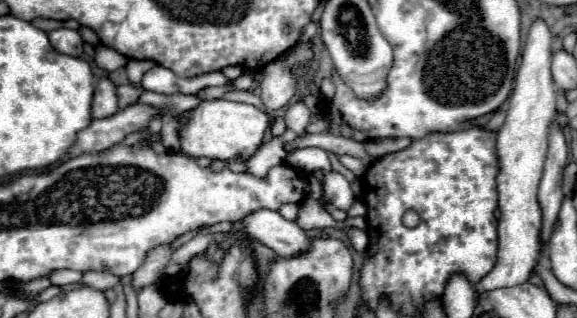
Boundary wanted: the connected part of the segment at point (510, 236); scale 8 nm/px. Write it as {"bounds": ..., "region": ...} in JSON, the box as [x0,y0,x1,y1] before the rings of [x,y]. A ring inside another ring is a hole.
{"bounds":[474,19,556,293],"region":[[[536,19],[530,27],[526,47],[522,53],[522,63],[514,79],[514,91],[508,105],[508,115],[498,131],[496,149],[500,159],[498,173],[498,201],[500,201],[500,221],[498,221],[498,261],[494,269],[474,285],[476,293],[494,291],[502,287],[522,285],[534,273],[538,265],[544,243],[540,239],[542,231],[542,209],[538,203],[538,185],[542,179],[546,149],[548,149],[548,125],[556,113],[554,79],[550,73],[552,59],[552,35],[542,19]]]}

